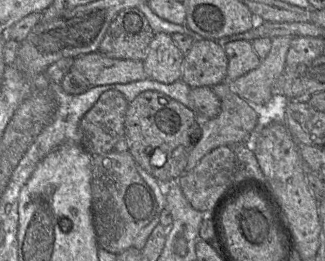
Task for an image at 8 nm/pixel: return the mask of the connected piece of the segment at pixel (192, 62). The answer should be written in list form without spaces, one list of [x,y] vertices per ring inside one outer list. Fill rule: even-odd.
[[[195,39],[182,62],[181,80],[190,88],[213,87],[227,81],[228,58],[223,43]]]

